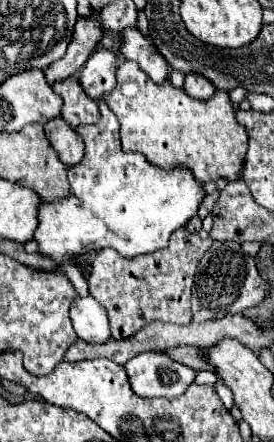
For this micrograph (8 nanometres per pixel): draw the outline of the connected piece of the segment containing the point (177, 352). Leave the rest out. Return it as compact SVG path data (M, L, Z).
M173 347L173 349L165 349L163 353L167 357L171 357L173 361L183 363L183 365L189 365L189 367L193 367L197 371L199 369L207 369L209 371L209 367L203 361L203 353L199 349L193 349L193 347Z

